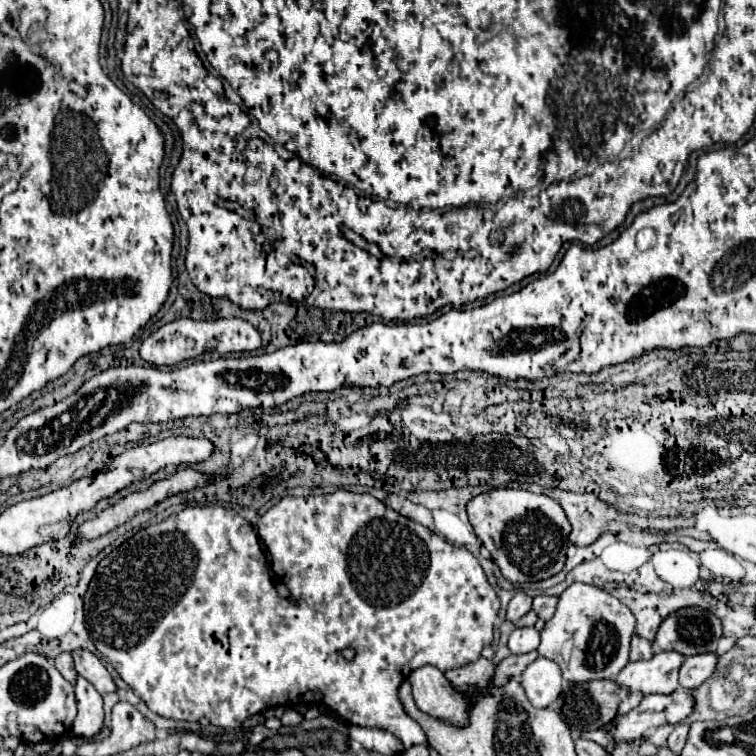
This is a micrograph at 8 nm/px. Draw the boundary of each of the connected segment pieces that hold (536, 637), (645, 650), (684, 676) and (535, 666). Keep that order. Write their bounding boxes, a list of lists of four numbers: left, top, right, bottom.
[[508,627,540,655],[630,635,652,661],[680,653,718,689],[520,657,562,707]]

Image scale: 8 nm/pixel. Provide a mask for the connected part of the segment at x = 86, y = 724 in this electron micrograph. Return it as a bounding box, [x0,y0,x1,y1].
[72,677,104,737]

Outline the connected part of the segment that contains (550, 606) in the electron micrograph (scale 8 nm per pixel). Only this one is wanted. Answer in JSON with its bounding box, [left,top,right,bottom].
[532,595,558,621]

